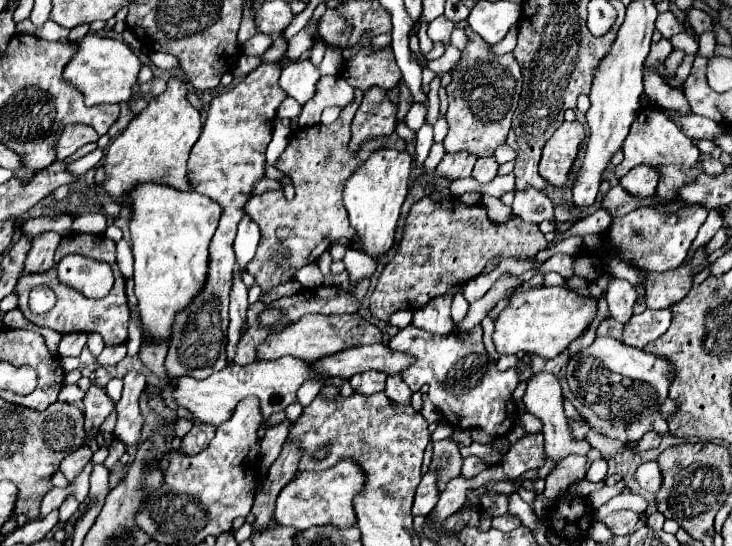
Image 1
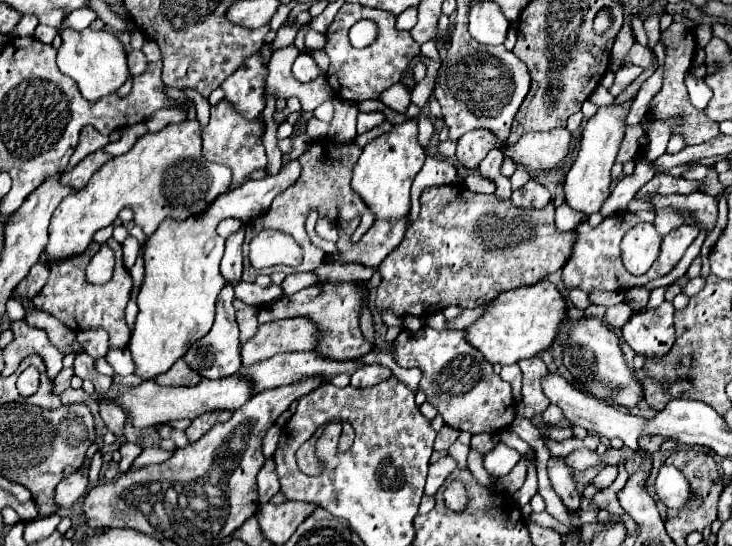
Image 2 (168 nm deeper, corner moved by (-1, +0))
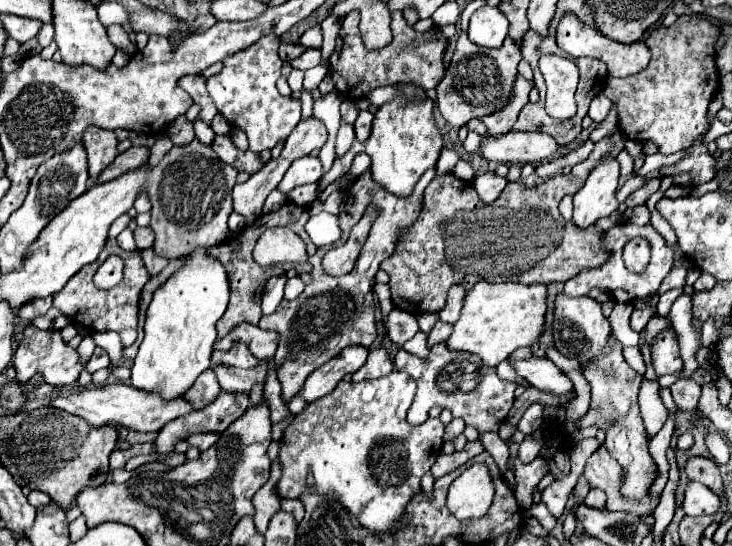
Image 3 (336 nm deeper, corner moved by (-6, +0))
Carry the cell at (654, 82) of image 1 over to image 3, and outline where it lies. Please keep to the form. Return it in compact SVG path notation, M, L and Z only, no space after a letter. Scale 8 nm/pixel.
M566 12L558 26L556 26L556 38L558 38L558 46L568 52L572 58L580 58L580 56L590 56L590 58L598 58L606 64L608 68L608 76L612 78L620 78L620 76L632 76L638 74L640 70L644 70L648 66L650 60L650 50L646 48L644 42L634 42L634 44L620 44L620 42L612 42L606 40L606 36L602 36L600 32L596 32L594 28L590 28L588 24L584 24L576 14Z

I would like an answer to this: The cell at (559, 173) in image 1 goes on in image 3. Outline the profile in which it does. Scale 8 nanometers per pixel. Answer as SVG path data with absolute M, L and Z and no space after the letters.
M506 132L502 136L484 136L478 154L488 162L526 164L542 162L556 150L556 140L544 132Z

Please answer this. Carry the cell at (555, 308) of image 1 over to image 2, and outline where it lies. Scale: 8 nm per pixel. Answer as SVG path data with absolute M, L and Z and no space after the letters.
M541 280L537 284L499 294L491 302L489 310L467 328L467 340L473 346L477 346L477 350L483 352L491 364L499 362L505 366L519 362L523 358L537 356L539 352L547 350L557 340L559 328L565 318L567 318L565 298L549 280Z

